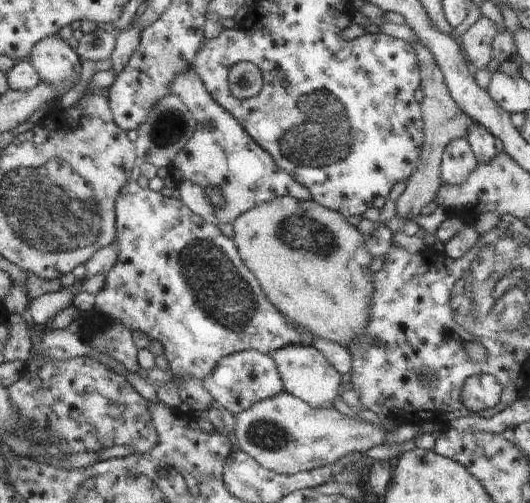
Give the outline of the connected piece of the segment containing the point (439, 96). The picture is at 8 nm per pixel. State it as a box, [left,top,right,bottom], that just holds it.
[394,33,475,222]

